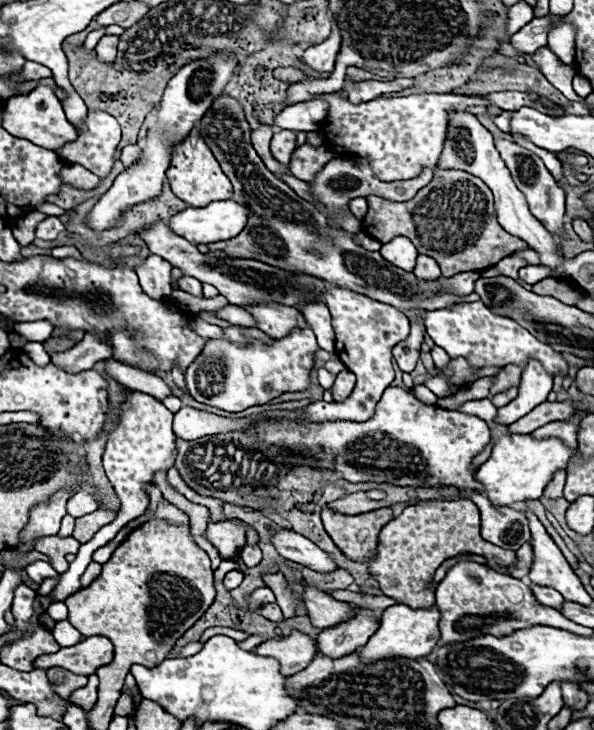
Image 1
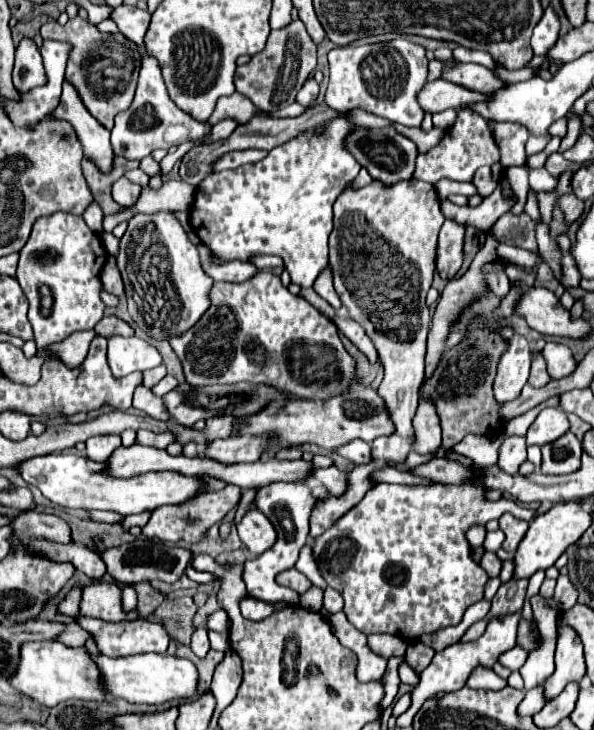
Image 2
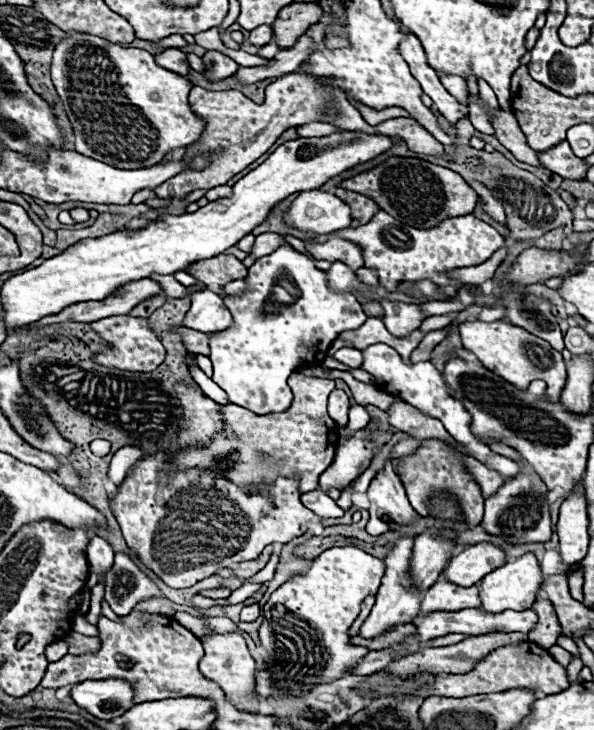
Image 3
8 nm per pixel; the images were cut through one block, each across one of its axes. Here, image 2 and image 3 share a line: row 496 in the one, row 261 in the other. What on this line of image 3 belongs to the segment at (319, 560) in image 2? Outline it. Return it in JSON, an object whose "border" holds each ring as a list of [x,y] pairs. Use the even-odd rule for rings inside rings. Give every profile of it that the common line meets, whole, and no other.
{"border":[[[380,210],[368,224],[340,230],[340,236],[364,248],[364,268],[374,270],[378,274],[378,282],[384,284],[384,288],[394,292],[400,286],[400,280],[436,280],[436,284],[444,288],[444,296],[454,296],[460,286],[458,280],[448,278],[450,270],[478,266],[504,246],[504,236],[500,236],[494,226],[472,214],[448,218],[428,230],[420,230],[398,224],[398,220]]]}

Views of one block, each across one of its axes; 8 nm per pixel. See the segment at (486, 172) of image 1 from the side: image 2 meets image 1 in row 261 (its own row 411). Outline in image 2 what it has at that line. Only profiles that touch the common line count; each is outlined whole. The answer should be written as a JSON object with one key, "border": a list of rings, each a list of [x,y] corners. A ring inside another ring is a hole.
{"border":[[[544,408],[526,432],[526,444],[544,446],[554,442],[568,430],[568,418],[560,408]]]}

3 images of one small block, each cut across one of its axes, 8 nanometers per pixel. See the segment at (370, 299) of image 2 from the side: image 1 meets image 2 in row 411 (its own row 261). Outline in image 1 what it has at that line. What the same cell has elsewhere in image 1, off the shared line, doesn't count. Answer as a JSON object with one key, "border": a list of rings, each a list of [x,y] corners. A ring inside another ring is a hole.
{"border":[[[404,236],[394,238],[390,244],[382,244],[380,254],[384,256],[384,260],[388,260],[390,264],[396,264],[396,268],[402,268],[404,272],[412,272],[418,256],[414,244]]]}

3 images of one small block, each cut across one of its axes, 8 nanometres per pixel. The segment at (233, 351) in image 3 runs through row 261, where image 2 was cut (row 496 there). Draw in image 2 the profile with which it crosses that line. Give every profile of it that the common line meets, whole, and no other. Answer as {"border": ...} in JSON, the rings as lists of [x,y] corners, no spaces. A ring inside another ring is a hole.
{"border":[[[272,482],[268,486],[262,486],[256,494],[256,502],[260,506],[260,512],[264,512],[268,516],[268,520],[274,524],[276,532],[278,532],[278,540],[276,544],[260,554],[256,560],[246,560],[244,562],[244,572],[242,572],[242,580],[246,584],[248,594],[268,600],[268,602],[278,602],[278,600],[286,600],[288,604],[296,606],[298,604],[298,592],[278,586],[276,584],[276,574],[292,568],[298,560],[298,552],[302,546],[308,544],[308,518],[310,518],[310,510],[316,502],[316,498],[310,494],[308,486],[298,486],[292,482]]]}

